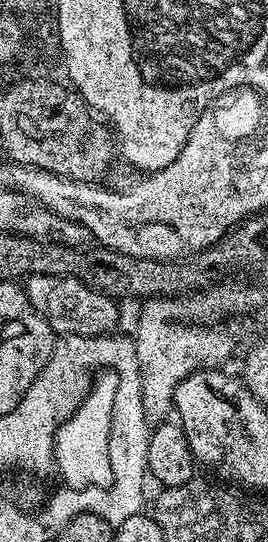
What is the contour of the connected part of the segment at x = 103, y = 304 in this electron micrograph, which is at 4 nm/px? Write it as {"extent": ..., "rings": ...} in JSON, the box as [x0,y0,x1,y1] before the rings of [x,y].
{"extent":[24,274,119,335],"rings":[[[32,274],[25,279],[24,289],[32,308],[54,330],[55,335],[79,334],[108,334],[115,329],[118,322],[119,303],[107,294],[88,288],[79,278],[68,276],[44,276]]]}

